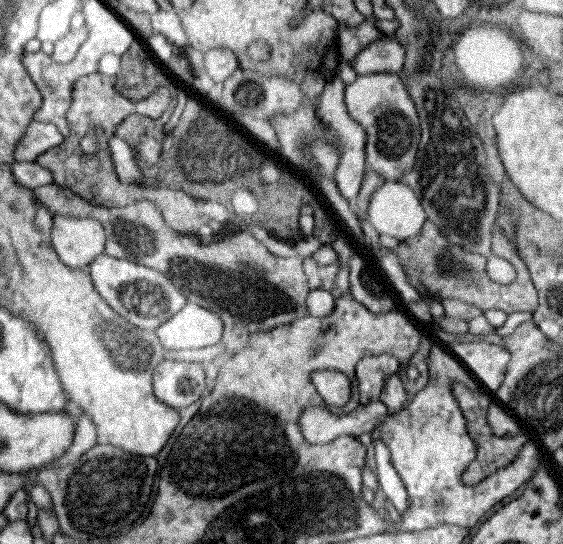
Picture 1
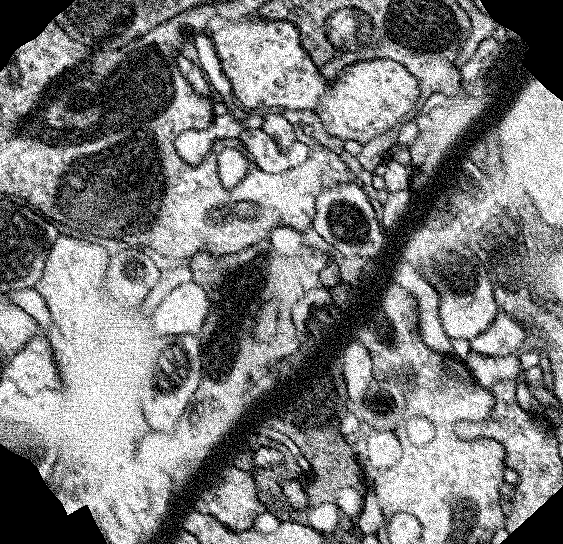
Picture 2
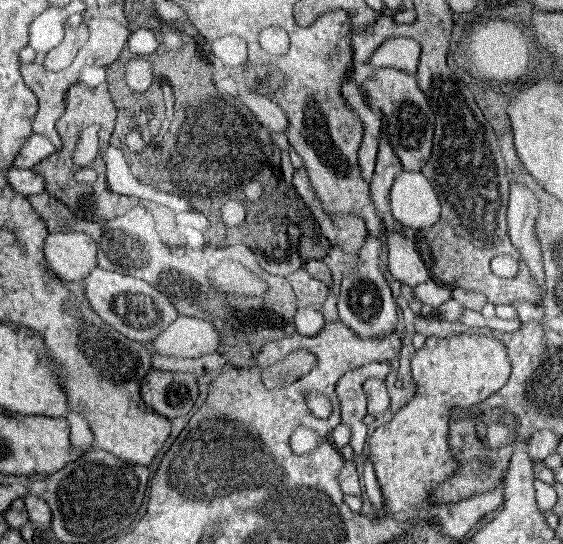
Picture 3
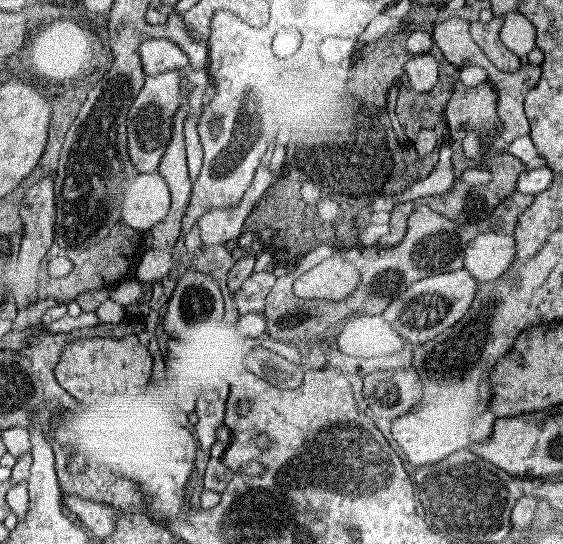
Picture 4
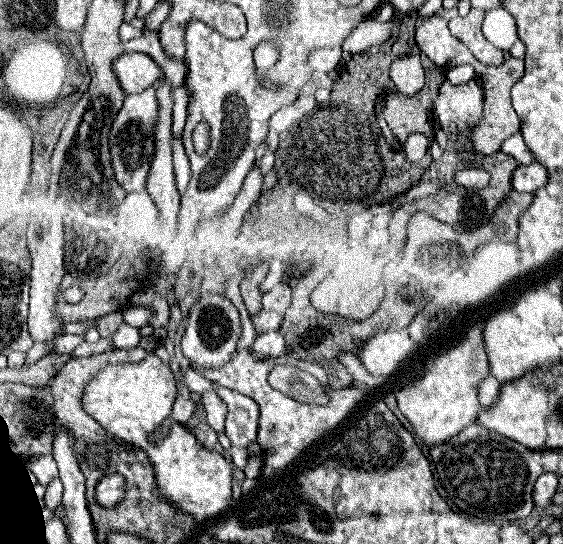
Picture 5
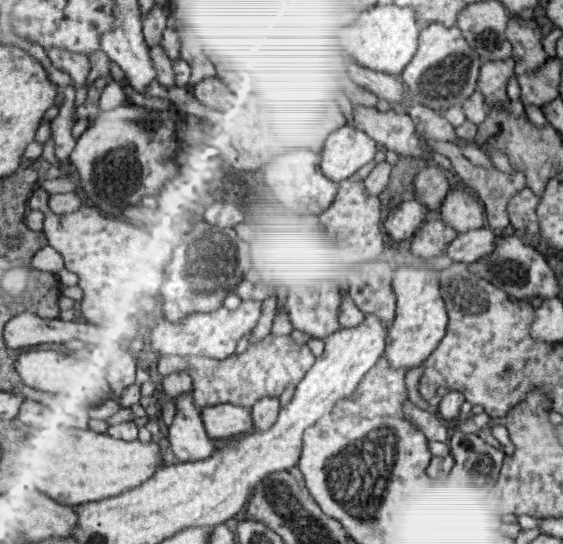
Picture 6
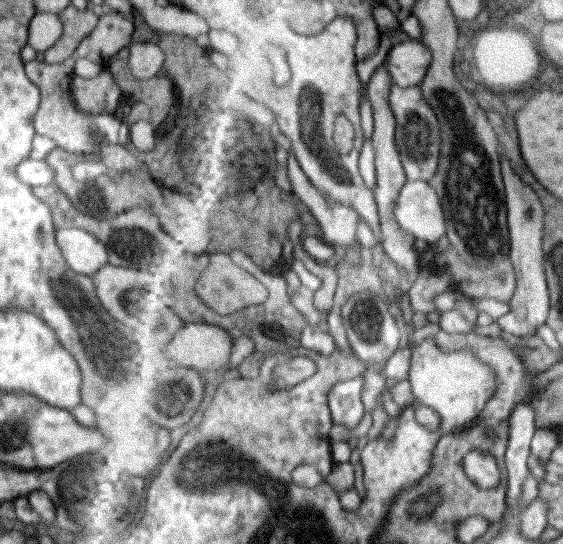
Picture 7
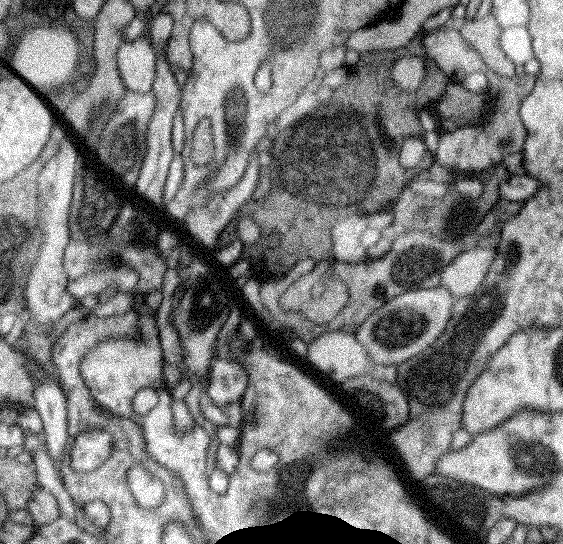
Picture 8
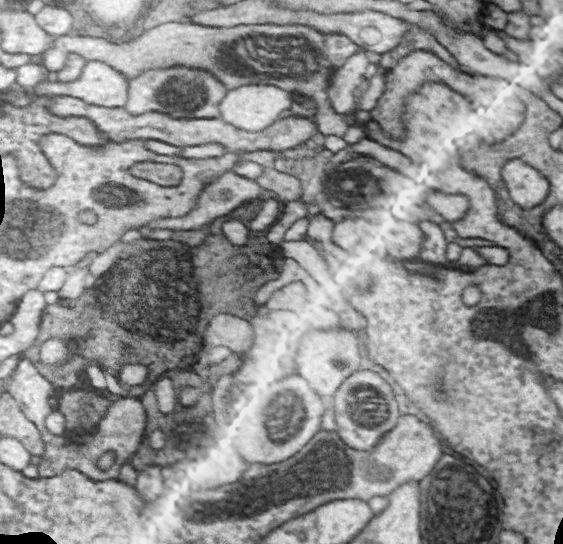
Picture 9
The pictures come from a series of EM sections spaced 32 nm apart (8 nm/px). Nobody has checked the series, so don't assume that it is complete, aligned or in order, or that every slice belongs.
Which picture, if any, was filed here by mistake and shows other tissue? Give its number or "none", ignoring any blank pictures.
6

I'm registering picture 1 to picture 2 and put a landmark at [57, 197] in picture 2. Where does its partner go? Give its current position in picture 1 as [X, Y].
[178, 483]

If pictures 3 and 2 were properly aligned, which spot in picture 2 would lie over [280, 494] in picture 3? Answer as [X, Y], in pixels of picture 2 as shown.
[135, 121]

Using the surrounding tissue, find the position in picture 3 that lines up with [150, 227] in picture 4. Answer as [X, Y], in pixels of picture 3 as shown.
[412, 227]

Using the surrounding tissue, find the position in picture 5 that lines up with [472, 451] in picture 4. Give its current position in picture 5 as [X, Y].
[484, 423]

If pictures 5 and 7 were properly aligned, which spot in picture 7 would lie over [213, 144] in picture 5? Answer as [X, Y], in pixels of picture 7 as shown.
[333, 140]

